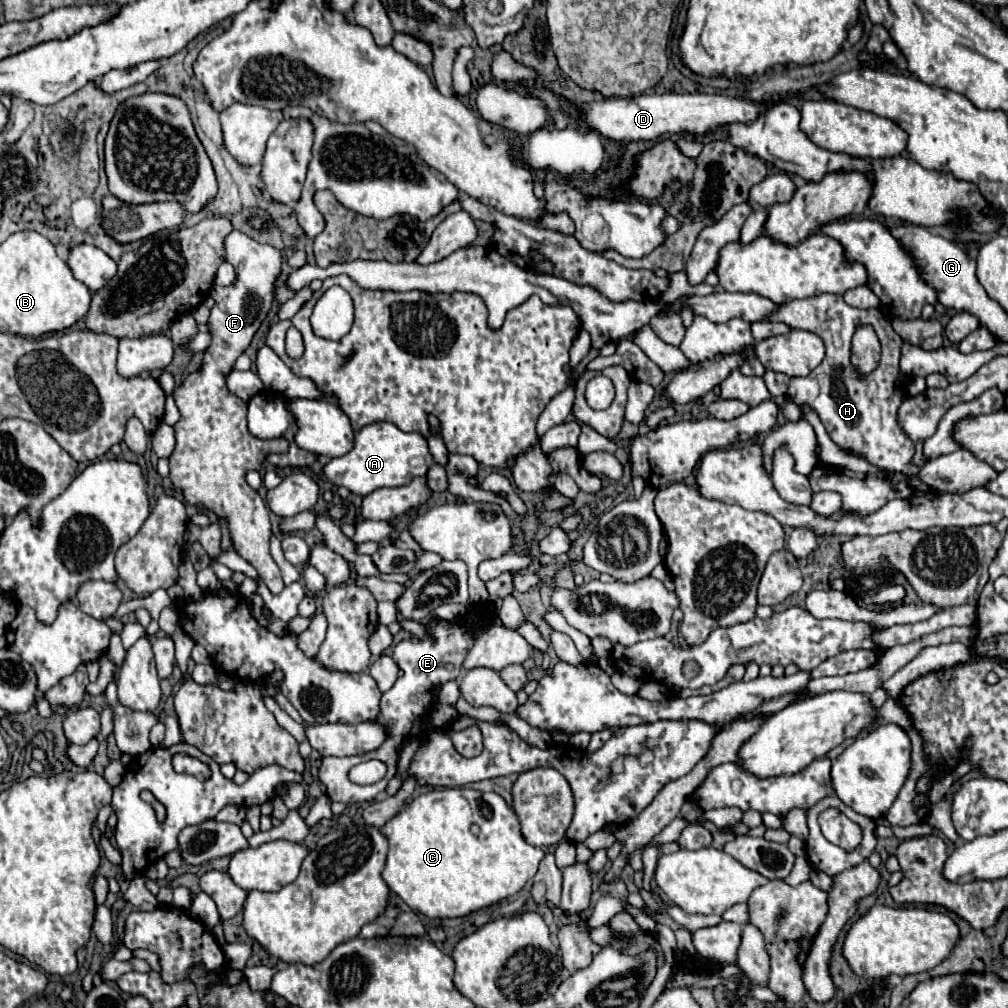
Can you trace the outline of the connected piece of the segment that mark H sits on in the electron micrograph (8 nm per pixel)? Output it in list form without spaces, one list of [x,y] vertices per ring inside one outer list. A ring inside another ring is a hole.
[[[820,294],[816,298],[804,298],[804,300],[792,300],[786,304],[780,304],[772,314],[764,318],[766,322],[784,322],[790,328],[800,328],[818,334],[824,344],[826,344],[826,358],[822,364],[810,372],[804,378],[792,378],[790,388],[788,388],[788,398],[796,402],[800,408],[810,406],[822,420],[828,436],[844,450],[850,454],[856,454],[870,462],[872,466],[884,470],[884,472],[898,472],[904,476],[914,476],[920,472],[920,466],[912,464],[914,458],[914,442],[908,438],[908,434],[902,430],[898,422],[898,408],[906,400],[908,394],[908,380],[900,370],[900,348],[902,348],[902,338],[892,330],[890,320],[880,312],[880,310],[860,310],[852,308],[844,302],[842,296],[836,294]],[[858,326],[872,326],[874,332],[878,334],[878,340],[882,344],[882,356],[878,366],[870,374],[858,374],[856,368],[852,368],[850,356],[852,356],[852,336]]]

